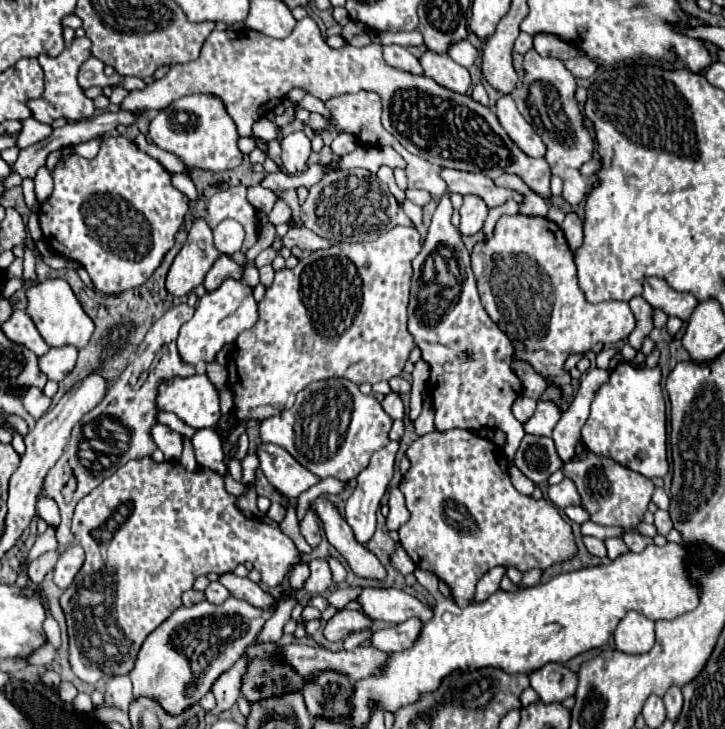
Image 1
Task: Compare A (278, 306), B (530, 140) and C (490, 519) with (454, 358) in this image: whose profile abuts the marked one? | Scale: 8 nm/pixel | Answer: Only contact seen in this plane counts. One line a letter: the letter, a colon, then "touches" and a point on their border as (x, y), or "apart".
A: touches (409, 297)
B: apart
C: touches (453, 428)

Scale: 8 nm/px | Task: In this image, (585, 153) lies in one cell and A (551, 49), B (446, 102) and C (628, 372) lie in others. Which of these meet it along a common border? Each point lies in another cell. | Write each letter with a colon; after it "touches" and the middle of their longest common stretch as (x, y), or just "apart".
A: touches (546, 56)
B: touches (548, 164)
C: apart

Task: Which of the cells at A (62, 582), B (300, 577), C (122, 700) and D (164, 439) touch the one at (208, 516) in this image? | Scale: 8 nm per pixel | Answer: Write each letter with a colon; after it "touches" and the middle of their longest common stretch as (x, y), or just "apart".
A: touches (80, 567)
B: touches (292, 569)
C: touches (116, 674)
D: touches (171, 460)

